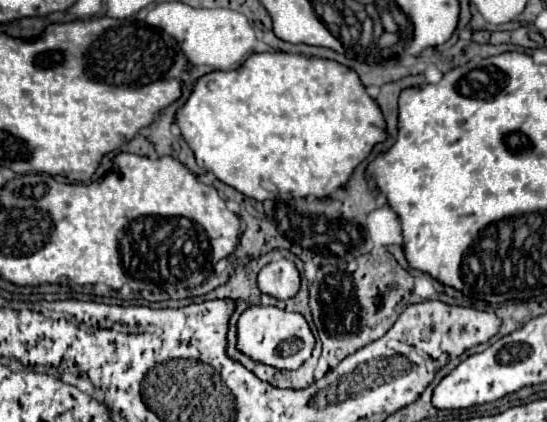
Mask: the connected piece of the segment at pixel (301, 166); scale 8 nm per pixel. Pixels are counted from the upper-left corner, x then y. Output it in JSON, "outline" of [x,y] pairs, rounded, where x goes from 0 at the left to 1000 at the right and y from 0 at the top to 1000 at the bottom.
{"outline":[[[475,123],[475,128],[457,128],[453,142],[431,161],[431,166],[417,166],[417,171],[380,171],[373,180],[366,180],[340,237],[340,246],[322,261],[318,270],[333,327],[336,336],[347,346],[347,355],[355,360],[358,389],[380,408],[391,408],[395,422],[424,445],[431,445],[435,455],[468,469],[468,474],[486,474],[486,469],[508,469],[512,464],[567,464],[574,460],[578,469],[596,469],[600,460],[607,460],[611,450],[625,445],[625,436],[633,436],[633,427],[640,422],[644,403],[680,360],[684,341],[698,336],[706,327],[706,289],[698,280],[698,265],[691,256],[691,246],[669,223],[654,175],[636,161],[625,156],[611,142],[596,142],[596,137],[563,137],[563,133],[548,133],[548,128],[527,128],[527,123]]]}

